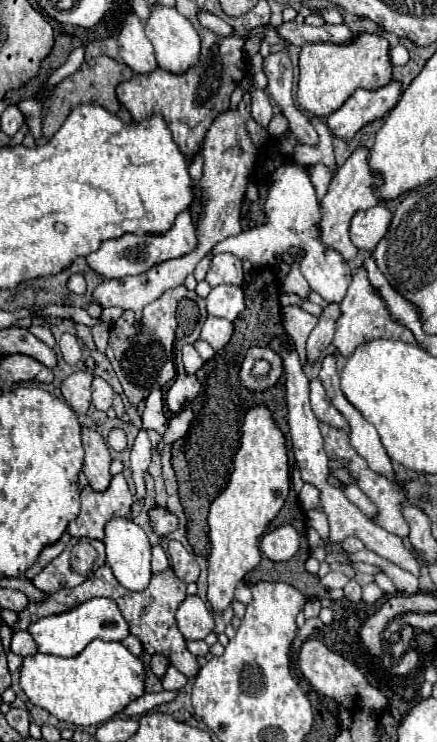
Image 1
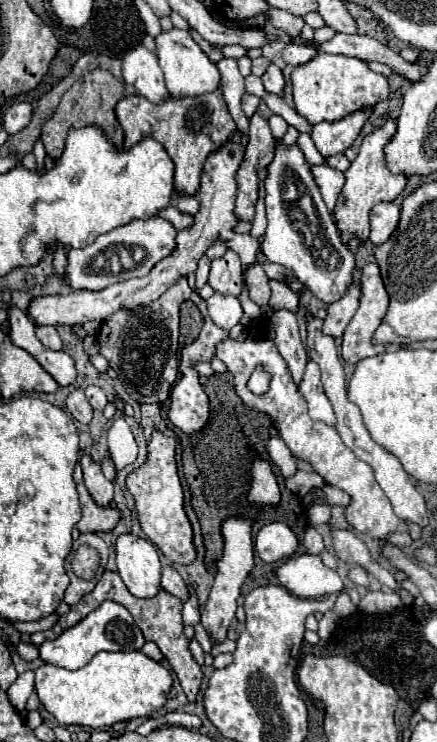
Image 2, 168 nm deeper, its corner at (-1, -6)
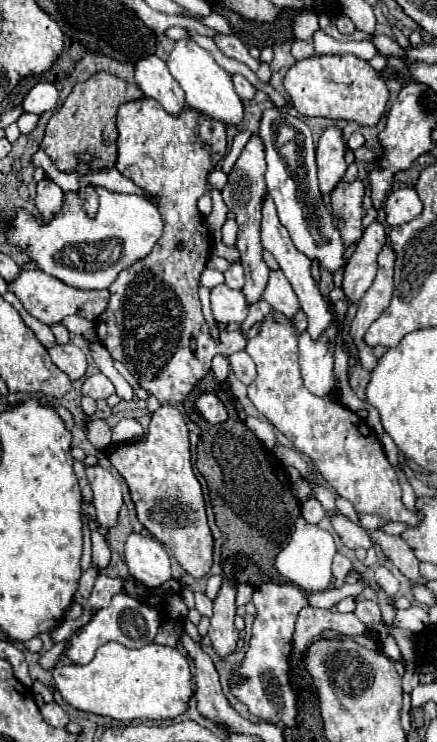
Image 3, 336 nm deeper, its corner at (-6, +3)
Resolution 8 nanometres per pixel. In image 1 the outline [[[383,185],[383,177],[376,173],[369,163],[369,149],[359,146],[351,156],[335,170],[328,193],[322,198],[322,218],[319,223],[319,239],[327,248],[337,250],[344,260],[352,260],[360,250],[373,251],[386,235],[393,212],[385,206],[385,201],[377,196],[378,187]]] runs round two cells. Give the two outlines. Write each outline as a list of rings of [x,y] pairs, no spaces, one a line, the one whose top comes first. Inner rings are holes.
[[[359,146],[351,156],[335,170],[328,193],[322,198],[322,218],[319,223],[319,239],[327,248],[337,250],[344,260],[352,260],[357,256],[359,248],[354,246],[350,238],[350,224],[354,214],[360,210],[368,210],[373,206],[385,204],[384,199],[377,196],[378,187],[383,185],[383,177],[376,173],[369,163],[369,149]]]
[[[385,204],[356,212],[349,228],[354,246],[360,250],[373,251],[381,238],[386,235],[393,215]]]

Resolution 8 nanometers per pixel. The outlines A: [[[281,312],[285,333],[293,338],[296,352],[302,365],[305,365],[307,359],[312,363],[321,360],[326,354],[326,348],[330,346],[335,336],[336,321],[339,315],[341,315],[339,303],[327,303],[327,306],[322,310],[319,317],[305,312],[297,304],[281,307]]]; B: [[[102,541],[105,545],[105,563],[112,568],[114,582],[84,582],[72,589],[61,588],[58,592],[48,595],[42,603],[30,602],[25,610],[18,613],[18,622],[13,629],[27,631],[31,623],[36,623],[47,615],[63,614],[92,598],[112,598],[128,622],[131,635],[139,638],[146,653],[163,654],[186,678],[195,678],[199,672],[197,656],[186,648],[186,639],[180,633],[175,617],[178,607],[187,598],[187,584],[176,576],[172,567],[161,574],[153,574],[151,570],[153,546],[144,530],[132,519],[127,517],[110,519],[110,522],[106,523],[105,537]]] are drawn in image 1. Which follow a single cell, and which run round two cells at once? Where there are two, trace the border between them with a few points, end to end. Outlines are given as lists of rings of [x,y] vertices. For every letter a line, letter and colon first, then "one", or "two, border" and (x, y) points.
A: two, border (319, 317), (307, 335), (307, 358)
B: two, border (153, 574), (142, 591), (127, 589), (115, 579)

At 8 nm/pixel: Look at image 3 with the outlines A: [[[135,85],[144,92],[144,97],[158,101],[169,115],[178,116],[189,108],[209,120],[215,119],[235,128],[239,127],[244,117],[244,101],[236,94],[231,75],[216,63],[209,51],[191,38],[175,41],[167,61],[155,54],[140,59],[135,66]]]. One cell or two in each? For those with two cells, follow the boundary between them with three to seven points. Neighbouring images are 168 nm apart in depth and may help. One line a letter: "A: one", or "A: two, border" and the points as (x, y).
A: two, border (165, 61), (169, 73), (183, 90), (187, 107)

